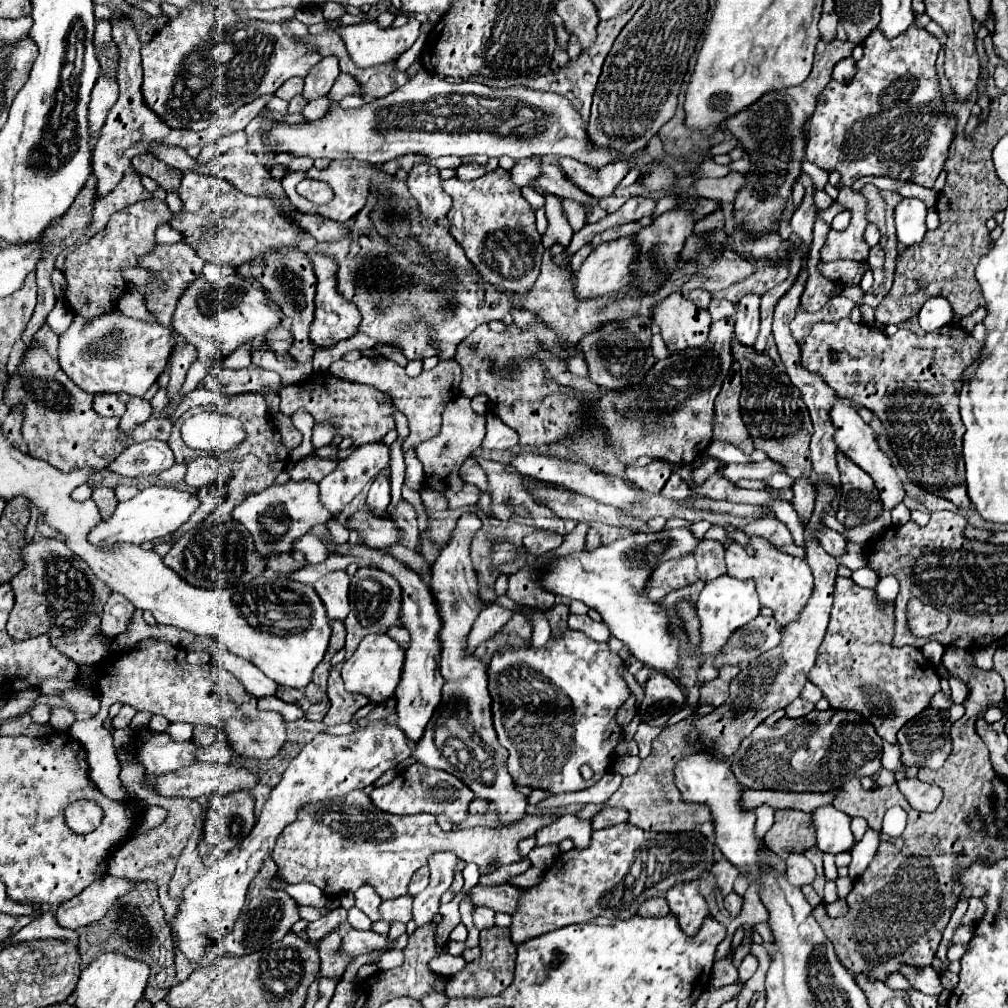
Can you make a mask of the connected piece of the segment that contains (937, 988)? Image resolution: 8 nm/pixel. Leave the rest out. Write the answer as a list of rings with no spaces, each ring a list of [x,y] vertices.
[[[903,965],[899,969],[899,973],[903,977],[907,977],[909,983],[915,989],[919,989],[919,991],[923,991],[927,995],[939,995],[943,991],[939,975],[935,973],[935,969],[931,965],[925,965],[925,967],[919,967],[919,965],[909,965],[907,967],[907,965]]]

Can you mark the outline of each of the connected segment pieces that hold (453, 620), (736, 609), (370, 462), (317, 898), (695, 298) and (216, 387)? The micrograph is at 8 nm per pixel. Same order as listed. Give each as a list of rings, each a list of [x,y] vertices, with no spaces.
[[[463,513],[457,519],[449,545],[433,563],[431,591],[443,619],[441,675],[445,685],[443,699],[435,709],[433,719],[427,723],[423,737],[413,749],[413,759],[427,767],[453,773],[457,779],[465,781],[465,785],[469,785],[477,797],[485,797],[487,801],[495,803],[495,811],[501,813],[501,823],[513,823],[527,811],[527,795],[519,793],[513,779],[509,777],[507,749],[501,747],[493,729],[491,697],[487,691],[487,667],[465,651],[465,637],[483,609],[483,601],[477,593],[477,575],[469,557],[473,535],[479,529],[481,519],[475,513]]]
[[[723,573],[721,577],[707,581],[699,599],[697,599],[697,615],[701,621],[701,651],[705,653],[705,661],[699,669],[699,683],[691,689],[691,693],[687,695],[687,705],[695,705],[699,701],[699,685],[705,681],[711,681],[717,677],[717,669],[713,667],[713,657],[717,655],[717,651],[721,649],[721,645],[725,645],[725,641],[731,637],[731,633],[749,623],[753,617],[759,615],[761,611],[761,601],[757,595],[757,583],[755,579],[733,579],[731,575]]]
[[[367,443],[357,447],[355,453],[351,453],[347,459],[341,459],[337,469],[333,473],[329,473],[321,483],[319,483],[319,491],[321,491],[321,503],[325,505],[325,509],[331,511],[331,515],[339,515],[359,493],[361,489],[385,467],[389,465],[389,447],[387,445],[375,445],[375,443]]]
[[[274,877],[270,883],[273,889],[284,890],[289,894],[299,906],[314,906],[321,910],[321,915],[326,915],[329,912],[325,901],[326,897],[322,890],[312,883],[303,882],[298,884],[281,885],[277,878]]]
[[[693,289],[693,291],[689,293],[689,299],[691,299],[697,307],[707,309],[707,307],[709,307],[709,301],[711,301],[711,293],[705,291],[705,289]]]
[[[217,361],[217,365],[209,369],[203,383],[211,391],[223,395],[237,395],[249,391],[261,393],[263,389],[271,389],[275,395],[279,395],[279,391],[283,389],[281,377],[275,371],[267,371],[257,365],[249,365],[245,369],[227,369],[225,365],[221,365],[221,361]]]

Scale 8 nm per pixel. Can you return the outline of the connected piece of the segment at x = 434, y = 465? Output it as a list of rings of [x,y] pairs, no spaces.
[[[459,395],[453,401],[449,401],[449,405],[445,407],[439,435],[421,443],[415,449],[419,461],[423,463],[423,471],[425,471],[425,483],[423,483],[425,489],[441,491],[447,497],[451,509],[457,509],[463,505],[475,505],[479,501],[479,489],[471,483],[463,483],[463,479],[459,477],[459,467],[469,455],[473,455],[473,451],[481,445],[483,437],[485,437],[485,417],[477,415],[471,409],[469,399]]]

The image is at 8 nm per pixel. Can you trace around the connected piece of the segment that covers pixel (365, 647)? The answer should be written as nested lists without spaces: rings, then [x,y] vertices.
[[[367,635],[359,643],[357,651],[343,663],[345,689],[351,693],[361,693],[369,697],[373,703],[381,703],[395,693],[401,681],[403,663],[405,663],[405,651],[389,635]]]

